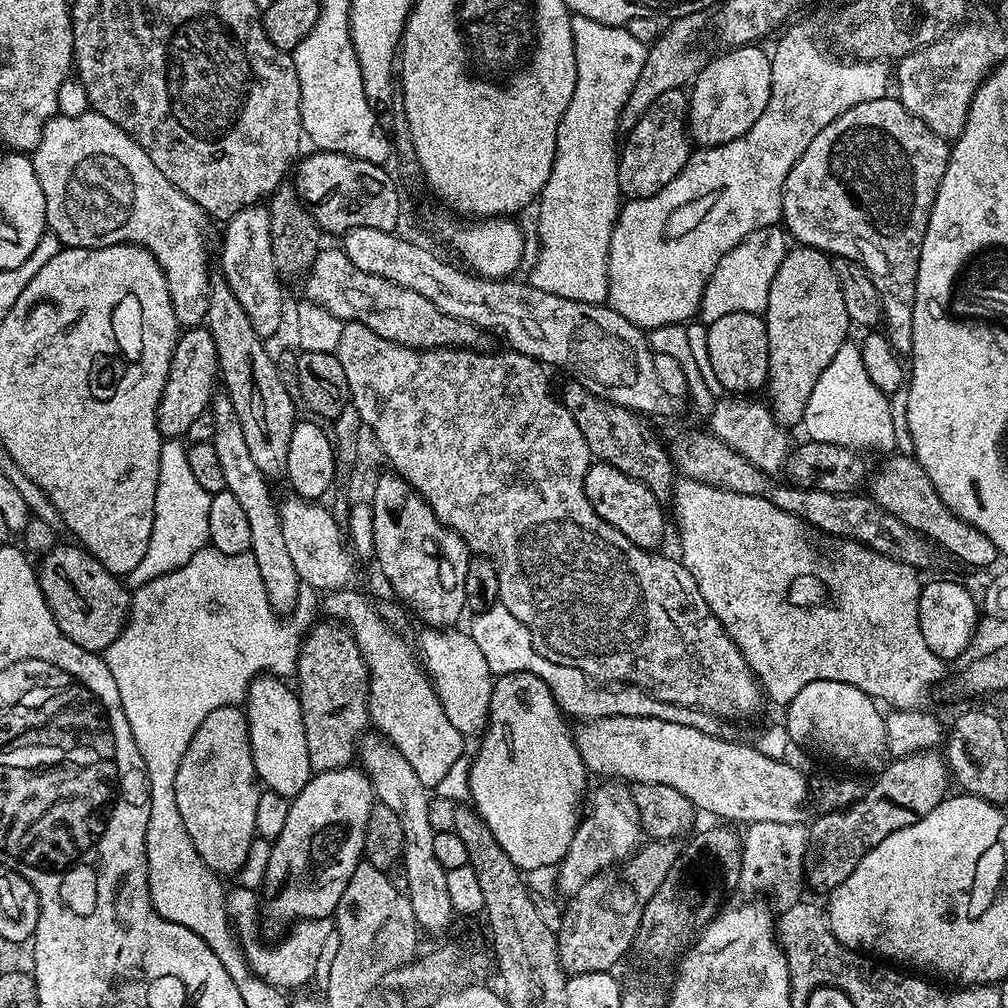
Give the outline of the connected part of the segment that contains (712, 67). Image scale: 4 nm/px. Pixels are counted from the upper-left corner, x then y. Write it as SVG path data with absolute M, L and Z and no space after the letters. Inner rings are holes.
M743 44L741 48L730 48L721 51L721 56L709 59L700 69L696 79L690 85L688 97L688 134L693 145L700 148L713 148L726 142L734 142L734 138L742 138L754 122L766 110L766 102L770 102L770 74L772 73L772 57L763 52L756 44Z

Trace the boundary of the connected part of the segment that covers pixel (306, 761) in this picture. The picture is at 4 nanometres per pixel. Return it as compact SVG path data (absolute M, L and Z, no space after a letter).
M261 674L253 680L252 685L248 688L248 694L246 697L246 715L248 718L248 733L250 734L250 750L252 751L252 761L256 767L256 779L261 785L269 792L277 792L286 797L293 797L298 795L306 786L306 782L312 779L314 773L310 766L310 754L306 751L306 730L302 726L302 706L300 705L300 698L296 695L295 691L291 687L288 688L283 679L279 676L269 676L267 674Z

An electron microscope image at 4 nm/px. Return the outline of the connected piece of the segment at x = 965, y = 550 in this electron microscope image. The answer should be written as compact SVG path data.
M892 454L885 460L888 461L870 476L870 482L872 478L870 496L877 506L884 508L910 530L920 533L937 549L940 547L942 551L949 552L954 559L961 560L972 568L986 567L988 552L990 553L986 534L982 534L947 508L934 490L934 482L930 482L930 474L926 474L926 470L917 462L915 455Z

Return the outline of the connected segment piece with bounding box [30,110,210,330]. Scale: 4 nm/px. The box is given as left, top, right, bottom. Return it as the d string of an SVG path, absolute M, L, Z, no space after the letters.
M91 110L79 114L77 117L66 117L57 114L46 122L42 138L38 142L38 146L32 149L30 159L34 166L34 174L38 174L38 186L42 186L42 198L46 198L47 231L53 232L60 239L63 247L101 248L102 246L118 246L119 244L136 244L140 248L144 248L156 259L162 274L166 278L166 286L170 290L170 302L174 306L177 325L181 329L187 330L201 327L205 323L210 273L210 266L208 266L208 236L204 233L206 214L193 200L186 198L186 194L182 194L178 190L178 186L174 186L174 182L170 182L170 178L166 178L166 174L162 174L162 170L158 170L158 166L154 166L154 162L150 162L150 154L146 154L146 150L142 150L142 146L138 146L138 142L134 138L130 138L130 134L126 134L126 130L122 130L114 122L110 122L110 118Z

